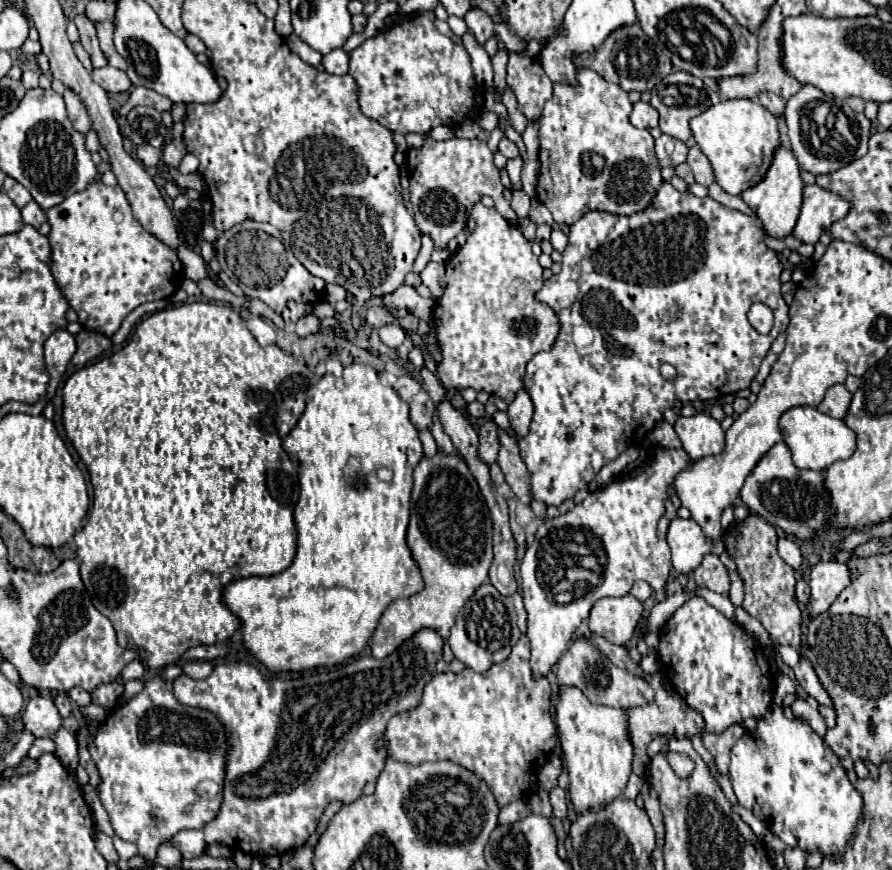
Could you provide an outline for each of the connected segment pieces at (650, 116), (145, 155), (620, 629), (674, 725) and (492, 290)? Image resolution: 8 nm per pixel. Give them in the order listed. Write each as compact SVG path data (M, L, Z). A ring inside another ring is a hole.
M636 102L634 104L634 110L630 114L630 122L636 126L636 128L646 128L646 130L652 130L658 126L658 110L652 108L650 104L646 102Z
M142 144L136 148L136 156L142 160L144 166L156 166L162 158L162 148L152 148L150 144Z
M632 594L622 598L602 598L590 612L588 626L594 634L608 638L614 644L628 644L644 612L644 604Z
M654 676L654 700L648 706L640 706L640 708L630 708L628 710L628 724L630 724L630 740L636 748L636 762L634 762L634 774L638 774L640 778L646 776L646 768L644 768L644 756L646 756L646 746L650 742L650 738L660 738L660 736L670 736L670 738L692 738L692 736L702 736L702 732L706 730L704 726L704 718L700 718L698 710L692 710L692 706L688 706L684 702L684 698L680 698L676 692L668 692L662 688L658 676Z
M482 202L474 204L470 216L476 220L476 230L446 262L446 288L432 314L438 346L442 350L438 378L446 390L484 390L510 404L516 392L522 388L526 364L534 354L552 348L560 330L560 322L550 306L544 306L544 302L536 300L538 290L544 286L542 266L538 264L538 256L534 256L530 242L522 236L516 224L510 224L498 214L496 208L486 208Z

